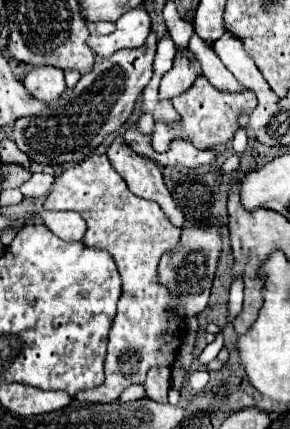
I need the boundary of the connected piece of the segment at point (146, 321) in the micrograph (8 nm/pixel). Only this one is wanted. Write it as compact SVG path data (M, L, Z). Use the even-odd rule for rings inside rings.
M91 155L57 175L45 199L45 209L77 211L87 221L83 243L105 249L119 269L123 295L117 303L117 315L109 333L105 383L75 395L79 401L117 403L127 387L145 381L147 369L155 365L169 367L173 363L173 349L179 349L183 341L185 319L169 311L173 305L169 291L157 283L157 263L163 253L175 247L181 229L167 221L157 203L133 195L105 155Z

